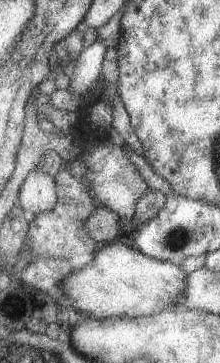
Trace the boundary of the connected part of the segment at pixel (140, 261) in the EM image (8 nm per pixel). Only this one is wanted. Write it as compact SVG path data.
M122 238L101 245L94 258L84 268L64 279L62 290L78 313L91 314L99 319L129 316L152 316L167 309L177 309L177 299L188 288L188 273L181 264L158 260L135 247L123 243Z

